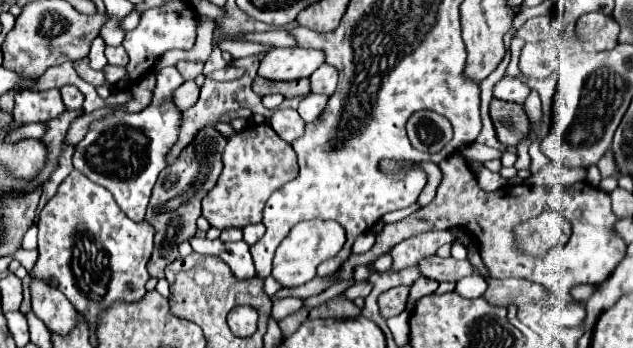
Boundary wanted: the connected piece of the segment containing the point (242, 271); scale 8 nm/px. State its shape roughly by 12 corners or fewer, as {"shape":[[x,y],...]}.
{"shape":[[193,237],[193,251],[221,257],[239,279],[255,277],[245,241]]}

